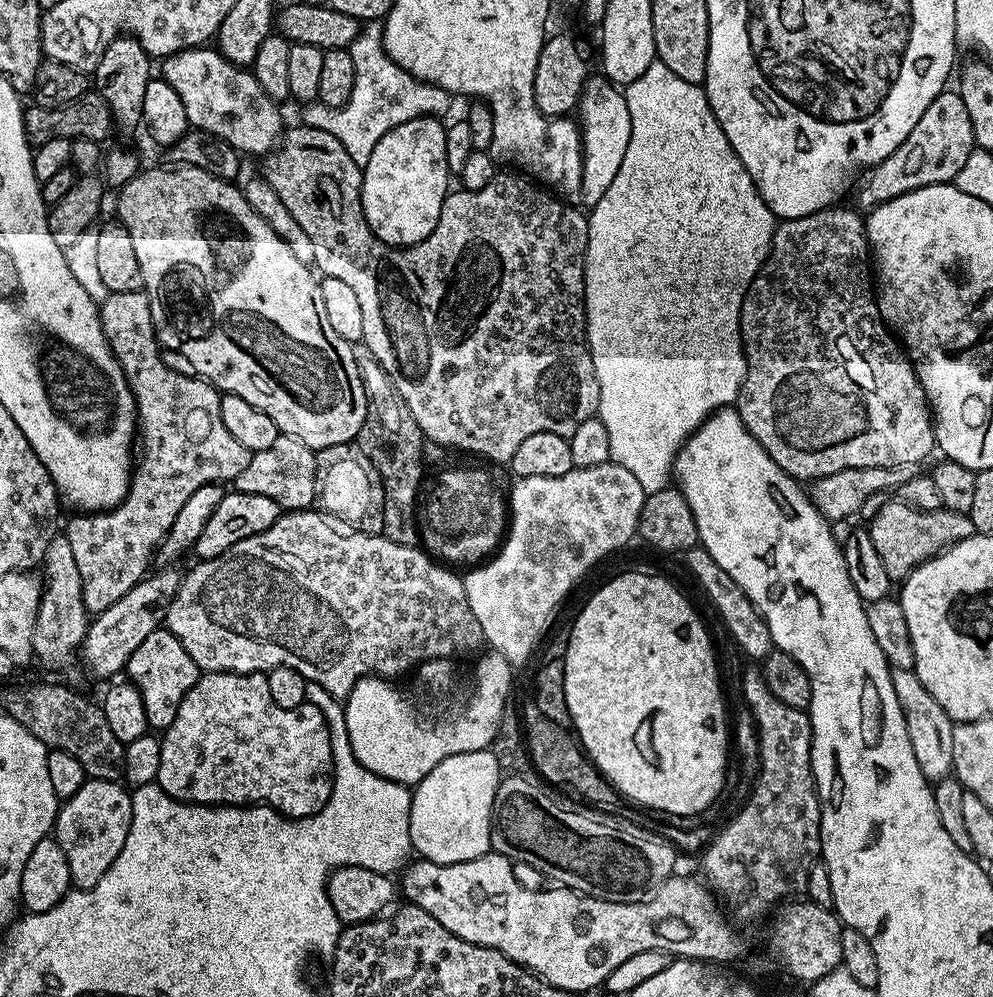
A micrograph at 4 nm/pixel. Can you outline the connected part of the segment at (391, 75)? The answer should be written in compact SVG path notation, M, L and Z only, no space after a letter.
M369 20L349 48L354 58L355 84L350 101L342 108L330 108L319 102L309 103L301 120L307 127L325 130L346 148L356 165L363 166L370 160L374 148L390 130L416 117L435 115L444 118L452 108L452 93L424 80L415 79L402 70L384 48L384 23Z

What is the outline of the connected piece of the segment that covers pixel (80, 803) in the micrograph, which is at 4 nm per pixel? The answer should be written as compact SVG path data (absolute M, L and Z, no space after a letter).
M85 779L83 786L69 800L59 805L54 838L70 862L70 878L77 889L92 888L110 870L114 858L126 846L126 834L132 825L132 797L123 783L114 780Z

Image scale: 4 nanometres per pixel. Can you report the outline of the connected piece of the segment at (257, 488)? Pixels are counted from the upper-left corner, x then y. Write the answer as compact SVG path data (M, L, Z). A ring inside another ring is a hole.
M280 435L267 450L249 455L246 470L234 481L235 491L274 498L281 510L308 510L317 503L316 452L298 438Z

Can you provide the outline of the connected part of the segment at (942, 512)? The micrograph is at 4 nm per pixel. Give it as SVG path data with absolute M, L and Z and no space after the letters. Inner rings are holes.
M895 502L887 503L873 514L872 524L869 523L867 529L870 542L874 542L874 550L878 550L886 566L886 574L890 574L894 582L903 581L916 567L925 564L931 556L940 555L950 545L977 535L974 522L967 512L955 512L942 507L923 512Z

